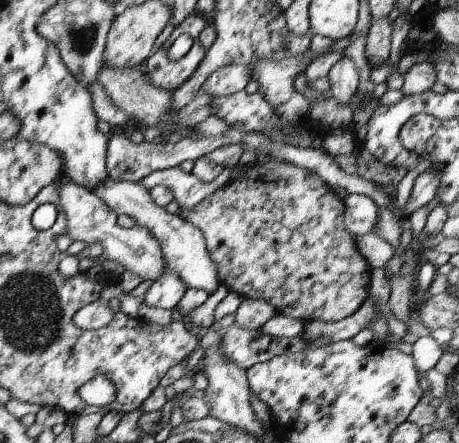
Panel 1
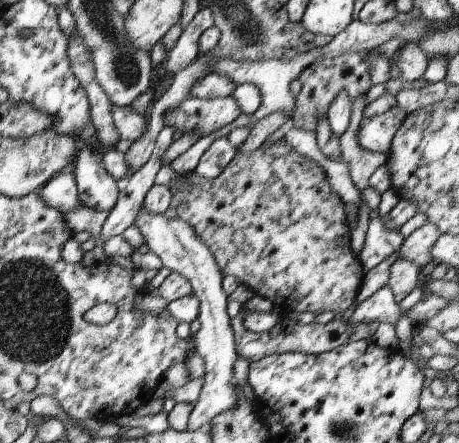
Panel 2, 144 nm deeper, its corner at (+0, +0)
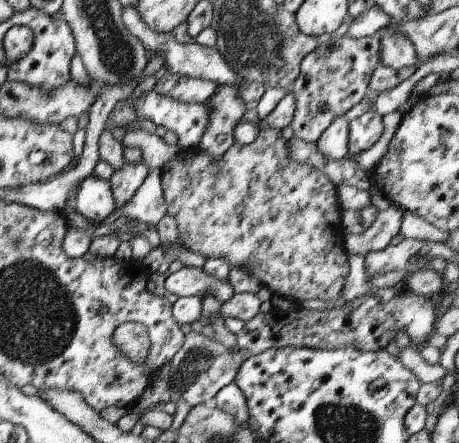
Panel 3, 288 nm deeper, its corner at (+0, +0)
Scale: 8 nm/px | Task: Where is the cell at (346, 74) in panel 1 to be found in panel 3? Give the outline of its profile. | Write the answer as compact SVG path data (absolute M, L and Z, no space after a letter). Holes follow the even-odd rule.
M343 116L335 118L333 124L321 134L321 138L315 142L319 154L327 160L341 160L349 156L349 124L343 120Z

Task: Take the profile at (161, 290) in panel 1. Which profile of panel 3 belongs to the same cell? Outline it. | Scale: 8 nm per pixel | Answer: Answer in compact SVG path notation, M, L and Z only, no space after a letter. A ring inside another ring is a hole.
M181 268L165 278L165 290L179 298L207 298L213 296L221 304L233 296L229 280L219 280L203 268Z

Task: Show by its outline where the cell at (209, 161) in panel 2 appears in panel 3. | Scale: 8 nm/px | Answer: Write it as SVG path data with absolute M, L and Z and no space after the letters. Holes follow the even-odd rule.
M217 86L213 96L205 102L205 108L209 118L197 148L207 152L211 160L217 162L223 152L233 146L233 128L239 124L247 108L241 102L239 86Z

